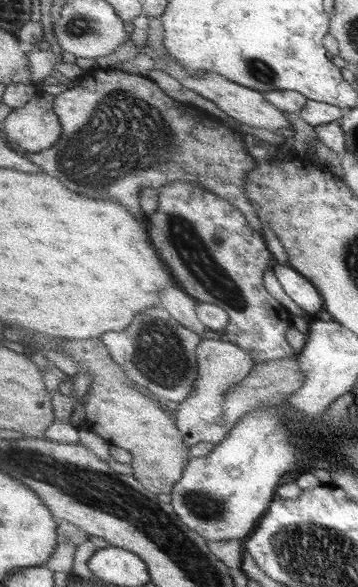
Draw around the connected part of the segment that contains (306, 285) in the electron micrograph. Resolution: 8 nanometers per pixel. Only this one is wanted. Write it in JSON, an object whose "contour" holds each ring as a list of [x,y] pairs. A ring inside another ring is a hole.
{"contour":[[[274,264],[277,271],[277,277],[283,283],[285,290],[311,315],[317,317],[317,310],[326,309],[326,300],[323,298],[322,292],[311,282],[307,276],[299,272],[299,269],[291,268],[291,266],[281,266]]]}

